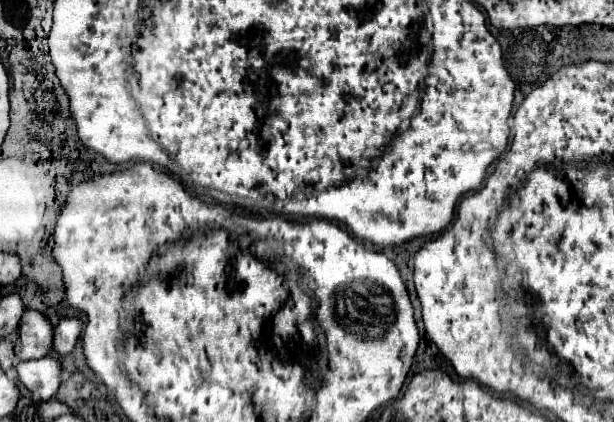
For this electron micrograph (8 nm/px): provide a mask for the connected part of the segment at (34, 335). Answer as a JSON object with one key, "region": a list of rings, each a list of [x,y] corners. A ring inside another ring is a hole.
{"region":[[[26,310],[20,328],[18,328],[18,340],[16,340],[16,358],[18,360],[34,360],[44,358],[52,352],[52,322],[46,314],[38,310]]]}

